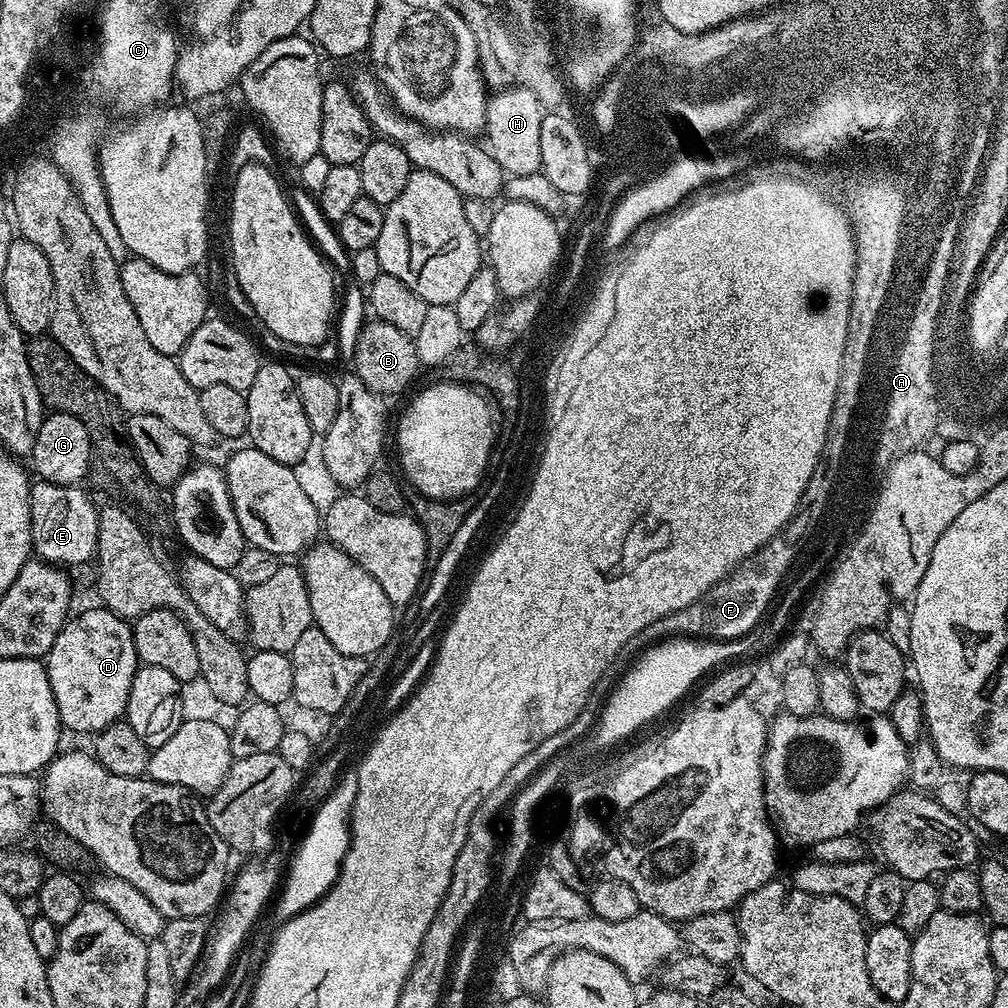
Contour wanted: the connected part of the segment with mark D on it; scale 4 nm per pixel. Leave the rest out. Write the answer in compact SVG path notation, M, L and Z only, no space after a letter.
M95 607L81 616L73 615L65 623L46 657L50 690L54 690L61 725L67 731L69 728L89 734L101 732L125 715L130 682L134 682L138 667L133 625L109 608Z

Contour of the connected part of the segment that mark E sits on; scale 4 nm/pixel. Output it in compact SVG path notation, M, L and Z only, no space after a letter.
M36 482L32 484L32 497L30 498L30 514L32 515L32 551L41 560L47 560L49 564L57 566L69 566L68 564L84 564L93 559L96 555L96 543L98 542L98 518L100 513L98 511L98 504L95 504L86 493L83 492L83 487L70 485L52 485L43 482Z

